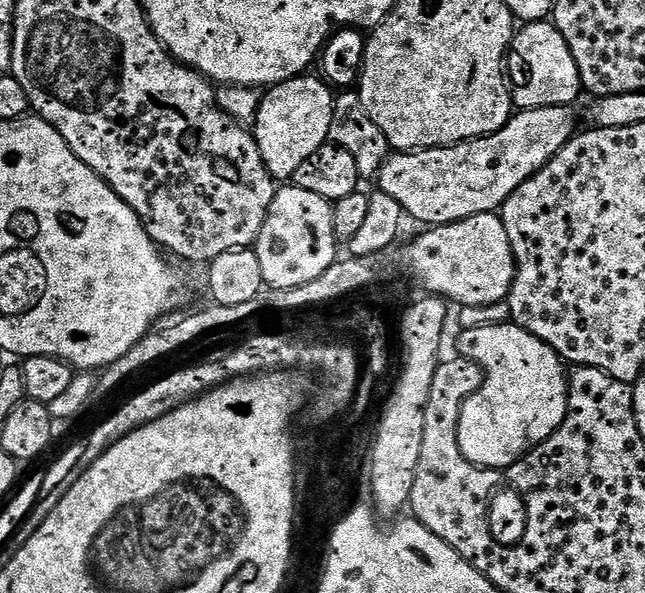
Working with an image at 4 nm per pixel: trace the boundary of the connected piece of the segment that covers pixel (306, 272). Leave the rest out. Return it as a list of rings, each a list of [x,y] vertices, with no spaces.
[[[295,186],[277,187],[276,197],[274,202],[270,202],[266,222],[262,222],[262,230],[258,234],[254,247],[258,254],[258,263],[262,265],[262,278],[269,289],[294,288],[314,282],[338,260],[338,254],[336,254],[338,241],[334,234],[332,204],[318,194],[310,194],[310,190],[302,190]]]

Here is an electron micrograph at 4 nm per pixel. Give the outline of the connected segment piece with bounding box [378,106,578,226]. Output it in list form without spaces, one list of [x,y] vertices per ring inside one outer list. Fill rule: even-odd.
[[[546,106],[545,108],[525,108],[517,111],[498,130],[489,136],[479,136],[476,140],[463,140],[461,144],[449,144],[447,148],[422,148],[418,152],[401,152],[389,155],[378,175],[379,191],[390,194],[398,206],[402,206],[405,217],[417,220],[420,226],[453,224],[470,218],[474,214],[499,213],[501,206],[531,176],[538,175],[549,162],[577,135],[576,116],[568,106]]]

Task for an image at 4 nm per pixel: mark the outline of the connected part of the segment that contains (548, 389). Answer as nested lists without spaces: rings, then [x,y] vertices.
[[[511,322],[465,328],[460,334],[455,351],[484,371],[484,381],[462,406],[458,446],[470,463],[485,470],[519,465],[566,418],[569,373],[565,361],[546,342]]]

